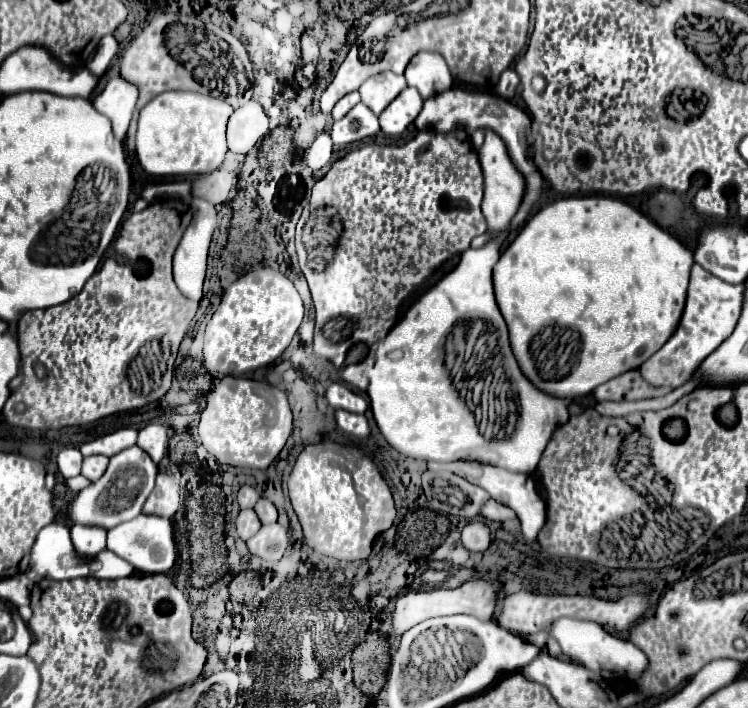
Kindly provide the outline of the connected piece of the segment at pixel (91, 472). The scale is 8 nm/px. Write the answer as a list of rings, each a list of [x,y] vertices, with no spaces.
[[[88,456],[84,458],[84,464],[82,464],[82,476],[86,476],[88,480],[98,480],[106,468],[108,468],[108,456]]]

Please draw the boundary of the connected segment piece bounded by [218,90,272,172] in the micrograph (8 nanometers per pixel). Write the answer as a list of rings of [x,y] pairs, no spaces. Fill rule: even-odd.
[[[254,90],[252,98],[246,103],[246,108],[243,111],[234,111],[231,115],[228,124],[227,124],[227,145],[228,151],[226,153],[226,158],[224,159],[223,164],[218,170],[228,170],[228,172],[234,172],[238,170],[240,162],[234,160],[234,158],[240,158],[244,156],[252,146],[260,146],[263,139],[271,132],[270,130],[270,118],[266,116],[262,104],[254,98]]]

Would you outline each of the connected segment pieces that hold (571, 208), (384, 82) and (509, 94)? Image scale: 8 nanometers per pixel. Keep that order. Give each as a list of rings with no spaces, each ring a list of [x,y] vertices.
[[[576,196],[576,198],[562,198],[556,200],[544,208],[540,208],[522,232],[514,238],[514,242],[504,250],[498,264],[494,266],[494,290],[496,290],[496,302],[500,306],[500,312],[508,324],[510,330],[510,344],[514,348],[514,356],[526,372],[528,380],[542,388],[544,392],[550,392],[552,396],[566,396],[566,398],[582,398],[590,394],[596,386],[624,374],[630,370],[640,368],[656,350],[660,350],[666,340],[674,334],[678,328],[684,304],[686,304],[686,290],[688,290],[690,268],[692,268],[692,252],[680,244],[674,236],[664,232],[658,224],[648,220],[644,214],[628,206],[626,202],[610,196]]]
[[[382,72],[378,76],[368,78],[362,88],[362,104],[366,104],[376,116],[406,88],[406,78],[398,76],[394,72]]]
[[[508,68],[506,72],[500,74],[500,80],[498,80],[494,92],[496,92],[500,98],[504,98],[504,100],[512,100],[512,98],[516,96],[518,84],[520,84],[518,74],[516,74],[512,68]]]

